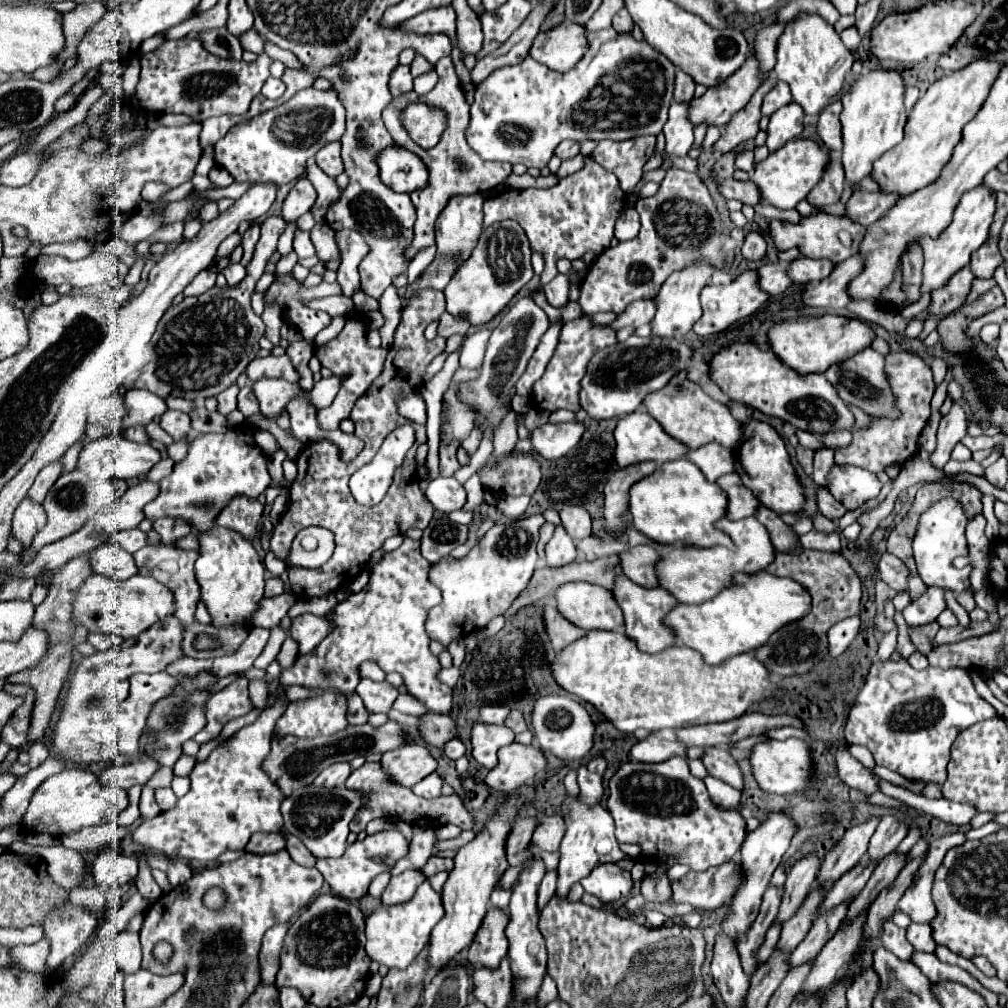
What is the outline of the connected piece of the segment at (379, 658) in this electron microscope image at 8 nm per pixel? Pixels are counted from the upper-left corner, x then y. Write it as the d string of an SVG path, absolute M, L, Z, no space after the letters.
M404 535L404 543L372 567L368 585L326 615L334 623L334 631L314 651L300 655L282 675L292 675L292 683L308 689L336 687L344 693L354 693L360 679L360 663L375 661L386 674L398 671L404 677L408 693L424 701L428 711L450 713L452 689L436 679L440 663L430 653L430 637L424 629L428 609L442 599L438 587L428 581L428 571L430 563L422 559L420 543Z

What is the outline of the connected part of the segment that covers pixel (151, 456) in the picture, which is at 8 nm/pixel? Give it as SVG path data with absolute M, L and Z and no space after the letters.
M108 435L108 437L100 437L96 441L90 441L82 449L80 459L78 459L78 469L88 473L94 479L114 479L114 477L130 479L130 477L148 473L158 461L160 461L160 453L154 447L128 441L122 435Z

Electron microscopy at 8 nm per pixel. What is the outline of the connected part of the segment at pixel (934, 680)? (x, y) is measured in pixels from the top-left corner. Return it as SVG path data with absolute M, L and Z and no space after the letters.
M874 661L870 673L864 679L864 687L850 709L844 735L846 735L846 743L858 743L868 747L878 765L898 771L908 779L924 779L942 785L946 781L950 747L958 737L958 733L974 723L992 717L996 717L996 709L976 693L974 683L966 669L952 667L944 671L944 669L928 667L924 671L916 671L908 665L908 661L898 661L898 663Z

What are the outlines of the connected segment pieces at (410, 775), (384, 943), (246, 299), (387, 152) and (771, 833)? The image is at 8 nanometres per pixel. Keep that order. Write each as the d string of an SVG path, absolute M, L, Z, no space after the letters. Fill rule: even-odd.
M408 743L394 751L388 751L380 759L382 771L392 783L412 787L426 775L436 771L436 761L424 745Z
M424 881L414 897L402 905L378 907L366 919L366 953L372 961L386 965L388 969L406 969L416 955L426 947L432 927L444 917L440 893L432 889L430 881Z
M268 217L262 223L262 235L256 245L252 261L246 265L246 277L234 287L212 287L198 297L184 297L182 303L172 305L160 319L156 333L150 343L154 349L154 359L142 367L138 373L126 379L126 389L148 389L158 397L184 397L184 399L206 399L216 397L246 369L246 365L258 353L258 341L264 335L264 323L254 313L250 305L250 295L264 273L264 267L272 253L276 251L278 237L284 233L286 221ZM224 301L234 301L226 305Z
M398 145L386 147L378 155L378 167L382 183L396 193L420 191L428 183L428 167L422 159Z
M770 813L768 819L764 823L760 823L754 831L748 833L744 845L742 845L742 867L744 867L744 881L738 887L734 899L732 899L732 915L722 923L722 929L726 935L730 935L732 939L736 937L736 933L746 931L750 927L750 923L756 919L758 915L758 907L762 901L762 895L770 883L770 877L774 873L774 869L780 865L782 855L788 851L790 841L796 833L798 825L796 821L790 817L790 813Z

